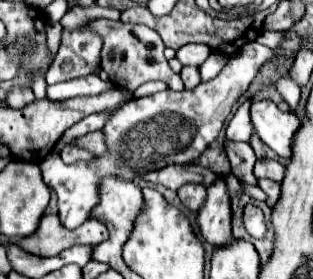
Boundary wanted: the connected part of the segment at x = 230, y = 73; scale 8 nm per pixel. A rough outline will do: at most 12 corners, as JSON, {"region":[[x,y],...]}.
{"region":[[246,43],[192,91],[132,99],[102,127],[106,153],[42,163],[66,229],[106,177],[192,163],[274,49]]}

